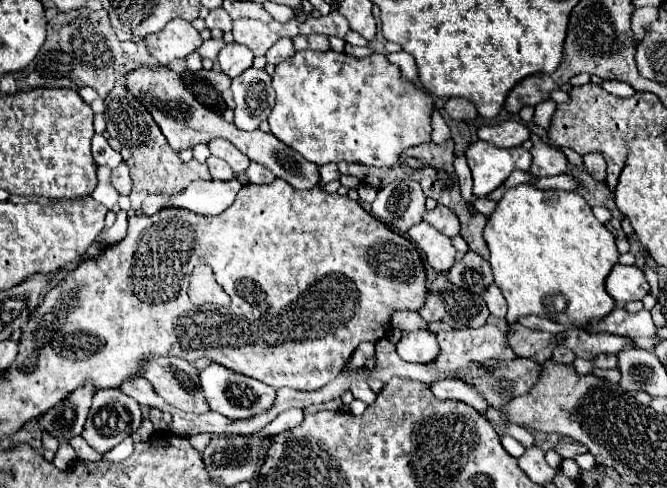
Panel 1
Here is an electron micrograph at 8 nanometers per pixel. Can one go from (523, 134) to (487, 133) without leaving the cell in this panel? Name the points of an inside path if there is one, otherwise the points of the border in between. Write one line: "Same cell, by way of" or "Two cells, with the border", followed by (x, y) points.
Same cell, by way of (502, 141)

